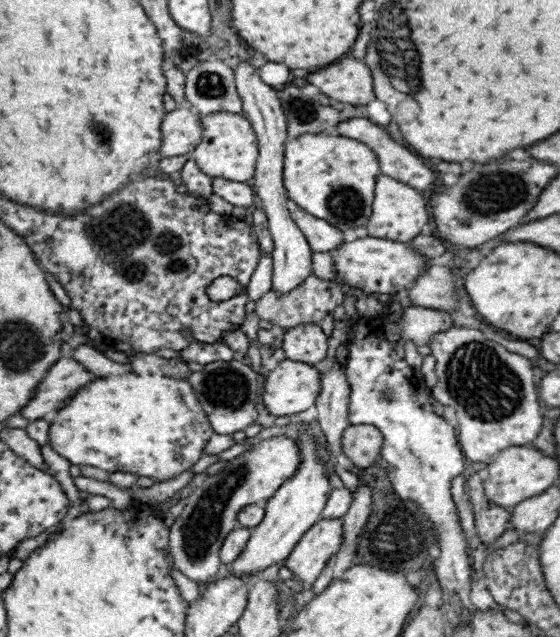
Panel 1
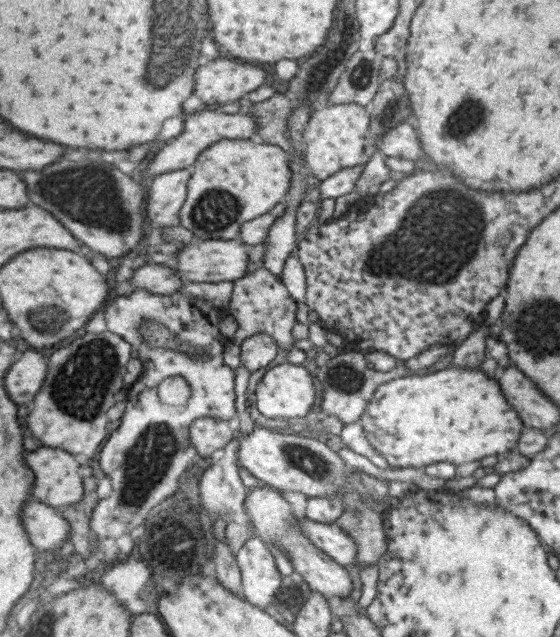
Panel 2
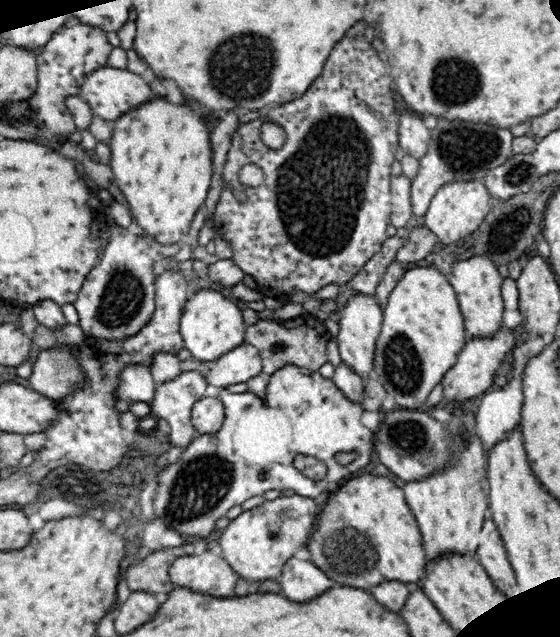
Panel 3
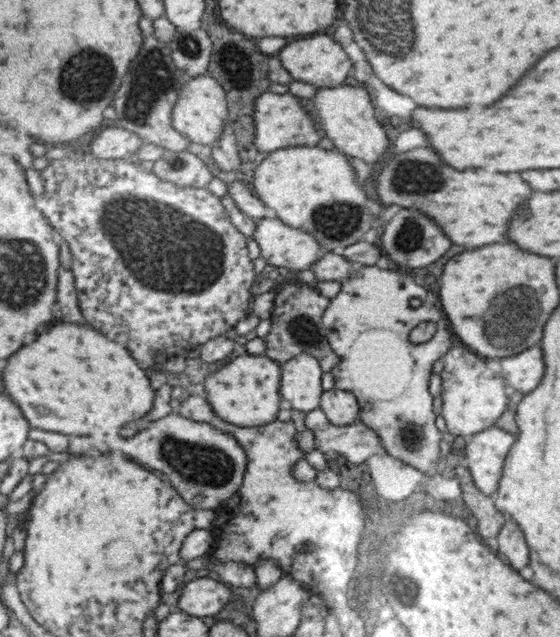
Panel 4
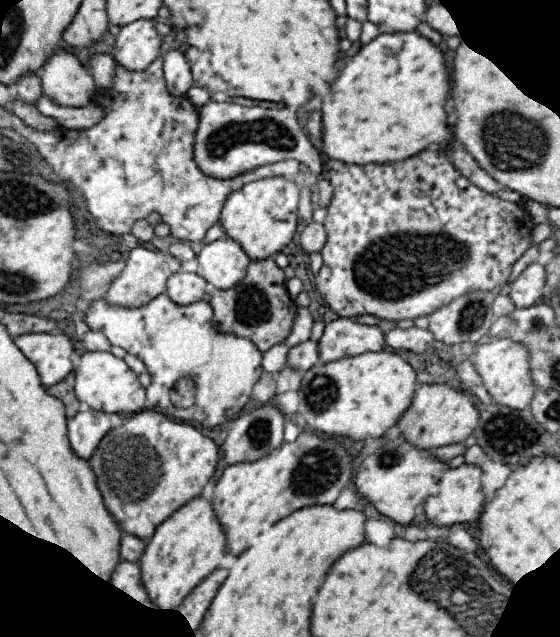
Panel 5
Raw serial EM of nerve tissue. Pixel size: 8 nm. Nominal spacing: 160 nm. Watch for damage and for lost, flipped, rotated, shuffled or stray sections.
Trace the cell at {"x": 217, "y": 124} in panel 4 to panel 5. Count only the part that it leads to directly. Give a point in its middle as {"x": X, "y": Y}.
{"x": 503, "y": 364}

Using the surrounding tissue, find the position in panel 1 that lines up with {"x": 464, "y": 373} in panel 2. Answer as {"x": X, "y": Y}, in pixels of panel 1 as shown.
{"x": 95, "y": 373}

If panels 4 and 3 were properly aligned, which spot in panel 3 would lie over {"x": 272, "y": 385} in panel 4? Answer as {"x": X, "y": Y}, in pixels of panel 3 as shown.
{"x": 216, "y": 334}

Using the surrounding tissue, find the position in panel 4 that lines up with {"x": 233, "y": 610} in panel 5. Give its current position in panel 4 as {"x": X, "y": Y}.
{"x": 542, "y": 146}

